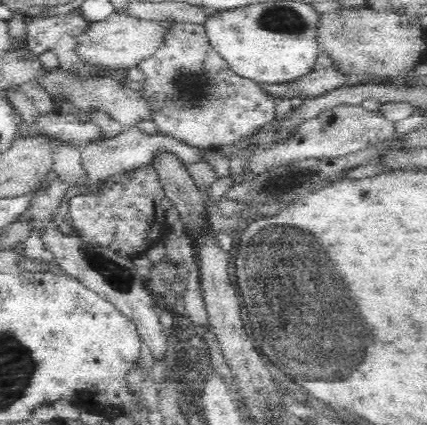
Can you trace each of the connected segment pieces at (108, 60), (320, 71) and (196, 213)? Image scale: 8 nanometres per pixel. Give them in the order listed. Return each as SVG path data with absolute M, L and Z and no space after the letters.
M115 13L104 21L93 22L81 42L80 53L88 61L112 69L129 69L143 63L168 42L173 23L146 20L126 13Z
M319 55L308 73L291 82L262 84L260 91L272 100L302 98L305 101L343 87L346 80L336 69L330 68L330 58Z
M156 150L148 165L158 175L164 194L173 202L184 226L202 227L205 222L202 219L202 189L196 186L183 160L175 152Z

